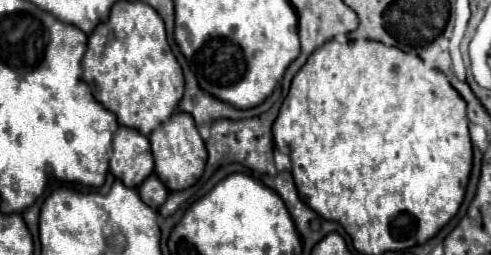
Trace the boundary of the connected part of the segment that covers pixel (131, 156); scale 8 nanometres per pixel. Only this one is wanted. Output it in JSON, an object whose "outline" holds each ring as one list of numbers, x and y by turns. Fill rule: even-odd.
{"outline":[[119,126,113,136,109,164,115,178,129,188,137,188,153,172,153,156,147,136,127,126]]}

